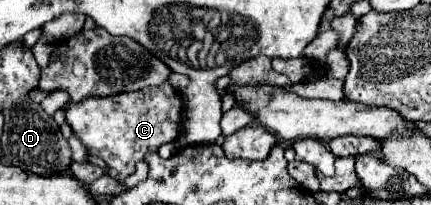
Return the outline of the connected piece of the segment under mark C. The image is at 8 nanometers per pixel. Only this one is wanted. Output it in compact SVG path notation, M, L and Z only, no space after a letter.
M163 82L161 86L153 86L153 88L139 90L139 92L115 94L111 98L87 98L87 102L79 102L79 104L71 102L67 108L65 120L69 122L69 126L73 128L77 138L83 142L87 152L103 158L103 162L107 164L107 174L111 178L123 182L127 176L133 174L135 164L139 160L143 160L143 156L147 152L157 152L161 144L177 140L177 136L181 132L181 112L183 112L183 100L181 100L179 92L169 82Z

